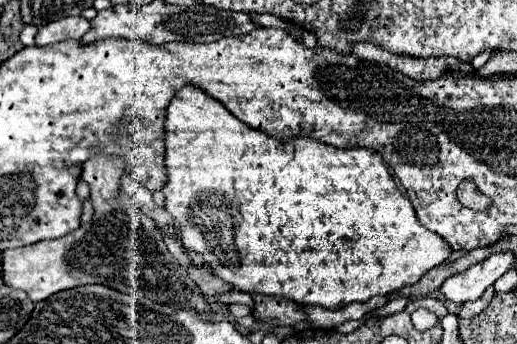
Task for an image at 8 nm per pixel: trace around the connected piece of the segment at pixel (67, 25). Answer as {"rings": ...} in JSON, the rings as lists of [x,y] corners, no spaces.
{"rings":[[[84,16],[60,18],[52,24],[46,24],[38,30],[34,42],[38,46],[48,46],[60,40],[80,40],[90,30],[90,22]]]}

